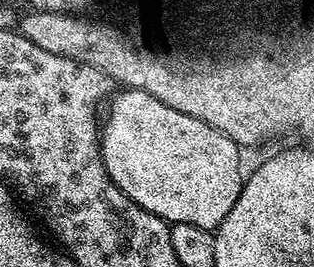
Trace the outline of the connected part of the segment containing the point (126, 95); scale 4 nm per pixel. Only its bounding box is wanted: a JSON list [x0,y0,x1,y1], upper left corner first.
[100,89,245,230]

